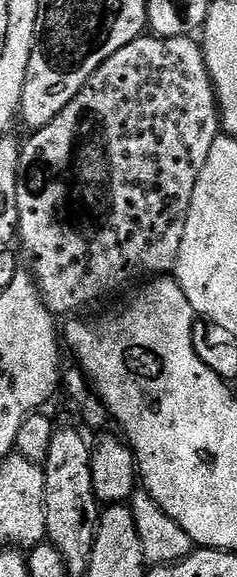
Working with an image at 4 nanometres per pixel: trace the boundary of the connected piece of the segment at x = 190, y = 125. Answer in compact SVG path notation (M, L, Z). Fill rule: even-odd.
M143 34L143 35L141 35L141 36L139 36L139 37L138 37L138 39L136 39L136 40L133 40L133 41L132 41L132 42L128 42L128 46L124 46L124 47L123 47L123 48L121 48L121 49L120 49L120 50L116 50L116 54L112 54L112 58L108 58L108 62L104 62L104 63L103 63L103 64L102 64L102 65L100 65L100 67L99 67L99 68L97 68L97 70L96 70L96 71L94 71L94 73L93 73L93 74L92 74L92 78L88 78L88 82L87 82L87 83L86 83L86 85L85 85L85 86L84 86L84 87L83 87L83 88L81 88L81 90L80 90L80 91L78 91L78 93L77 93L77 94L76 94L76 98L72 98L72 102L68 102L68 106L64 106L64 110L60 110L60 114L59 114L59 115L58 115L58 117L57 117L57 118L56 118L56 119L55 119L55 120L54 120L54 121L53 121L53 122L51 122L51 124L49 124L49 125L48 125L48 126L44 126L44 127L43 127L43 128L39 128L39 129L37 129L37 131L35 131L35 132L34 132L34 133L33 133L33 135L31 135L31 136L34 136L34 137L32 137L32 138L31 138L31 140L30 140L30 141L28 141L28 142L27 142L27 141L25 141L25 143L23 143L23 144L22 144L22 161L21 161L21 162L20 162L20 170L19 170L19 171L18 171L18 235L17 235L17 237L16 237L16 240L17 240L17 243L18 243L18 244L19 244L19 245L20 245L20 244L21 244L21 243L22 243L22 248L23 248L23 249L22 249L22 248L21 248L21 251L22 251L22 252L23 252L23 253L24 253L24 256L25 256L25 252L24 252L24 251L26 251L26 256L27 256L27 258L28 258L28 259L30 259L30 265L28 265L28 268L29 268L29 271L30 271L30 272L31 272L31 273L32 273L32 275L33 275L33 277L34 277L34 283L35 283L35 284L37 284L37 286L38 286L38 290L39 290L39 292L41 292L41 294L42 294L42 301L43 301L43 302L45 302L45 303L46 303L46 304L47 304L47 305L48 305L48 307L49 307L49 308L50 308L50 310L51 310L51 312L53 312L53 313L55 313L55 314L61 314L61 312L70 312L70 313L66 313L66 314L74 314L74 313L77 313L77 312L74 312L74 311L76 311L76 310L77 310L77 308L82 308L82 307L84 307L84 306L85 306L85 304L90 304L90 303L92 303L92 302L93 302L93 300L102 300L102 299L104 299L104 298L105 298L105 296L110 296L110 295L112 295L112 294L113 294L113 292L118 292L118 291L120 291L120 290L121 290L121 288L122 288L122 287L124 287L124 286L125 286L125 284L130 284L130 283L132 283L132 282L133 282L133 280L138 280L138 279L139 279L139 280L138 280L138 281L141 281L141 280L142 280L142 279L143 279L143 278L157 278L157 277L159 277L159 276L164 276L164 275L167 275L167 274L170 274L170 273L173 273L173 271L174 271L174 267L175 267L175 266L176 266L176 262L177 262L177 261L178 261L178 255L179 255L179 254L180 254L180 242L184 242L184 226L185 226L185 225L186 225L186 223L187 223L187 222L188 222L188 210L189 210L189 209L190 209L190 207L191 207L191 206L192 206L192 194L193 194L193 193L194 193L194 191L195 191L195 190L196 190L196 182L197 182L197 181L198 181L198 179L199 179L199 178L200 178L200 170L204 170L204 162L208 162L208 150L212 150L212 142L216 142L216 138L217 138L217 137L218 137L218 135L219 135L219 134L220 134L220 113L219 113L219 111L218 111L218 98L217 98L217 95L216 95L216 93L215 93L215 91L214 91L214 82L213 82L213 80L211 80L211 78L210 78L210 75L209 75L209 74L208 74L208 66L207 66L207 65L206 65L206 59L205 59L205 58L204 58L204 54L203 54L203 53L202 53L202 45L201 45L201 43L199 43L199 41L198 41L198 40L197 40L197 39L194 39L194 38L191 38L191 37L189 37L189 36L181 36L181 37L180 37L180 38L164 38L164 37L163 37L163 36L155 36L155 35L153 35L153 34Z

